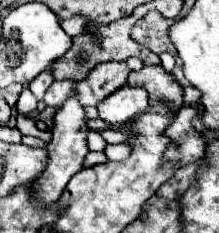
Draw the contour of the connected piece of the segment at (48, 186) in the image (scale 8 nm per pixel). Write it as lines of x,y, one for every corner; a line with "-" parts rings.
72,81
72,85
74,85
74,89
72,89
68,101
54,115
54,129
52,129
54,137
48,143
50,159
48,159
46,169
40,173
40,177
36,181
36,193
38,193
38,197
40,197
40,201
44,205
52,205
62,195
62,191
64,191
66,183
70,181
70,177
76,175
84,167
84,157
90,153
88,143
86,143
86,135
88,135
86,111
80,105
80,97
76,97
76,85
78,85
78,81

